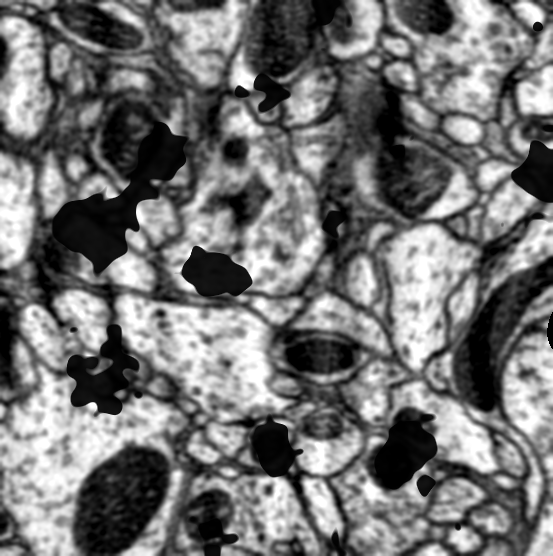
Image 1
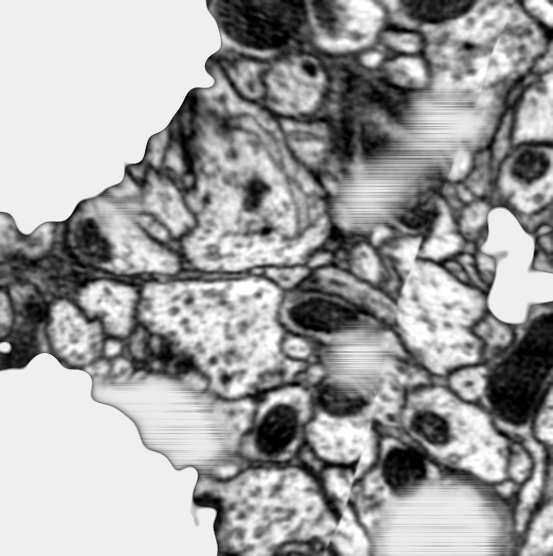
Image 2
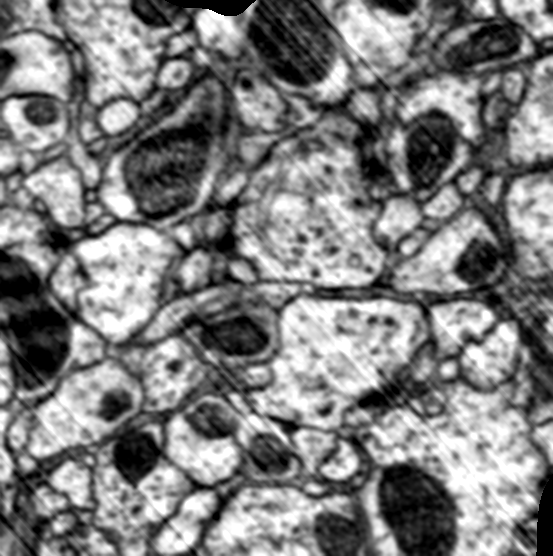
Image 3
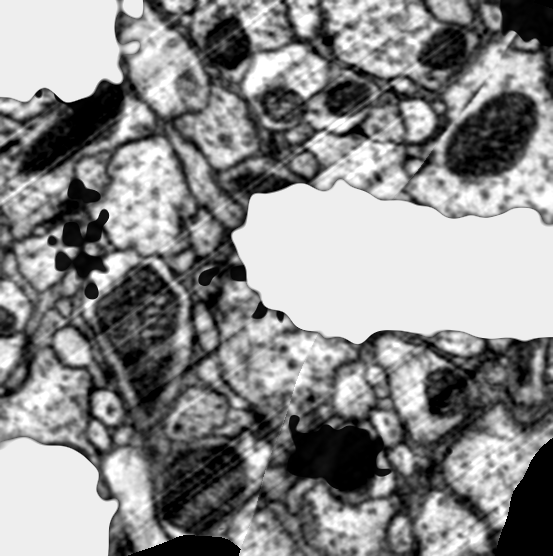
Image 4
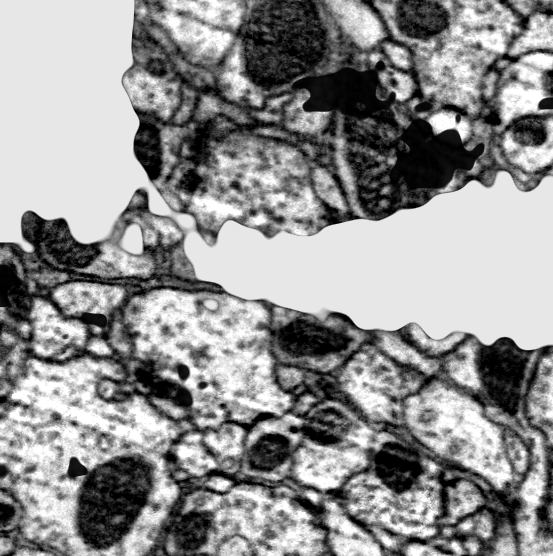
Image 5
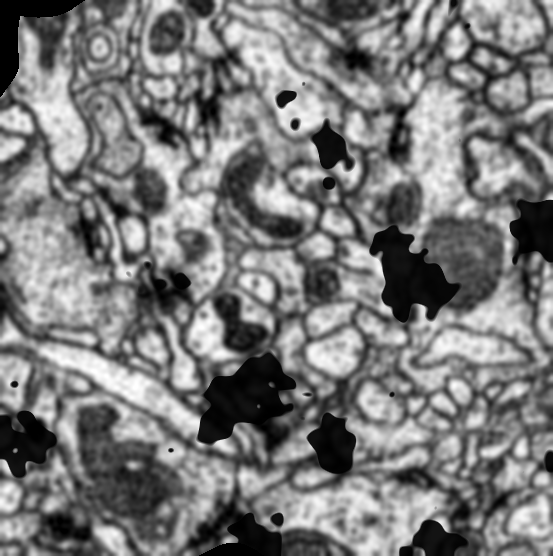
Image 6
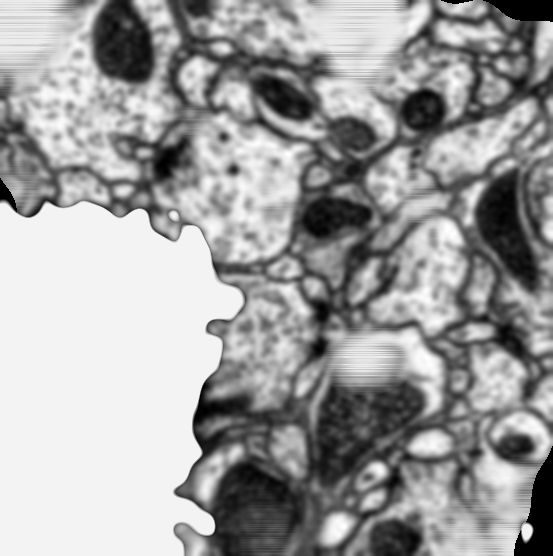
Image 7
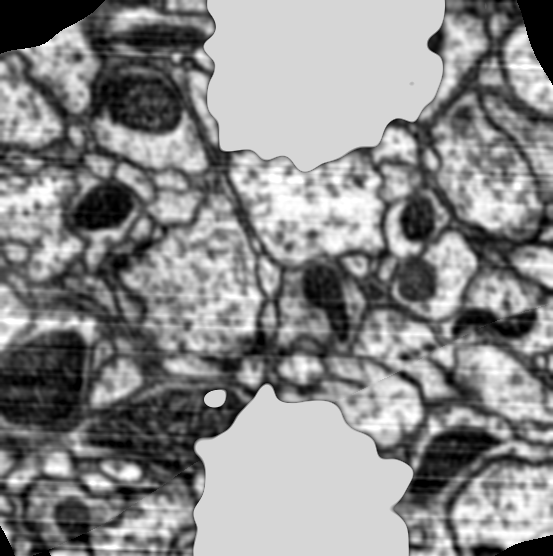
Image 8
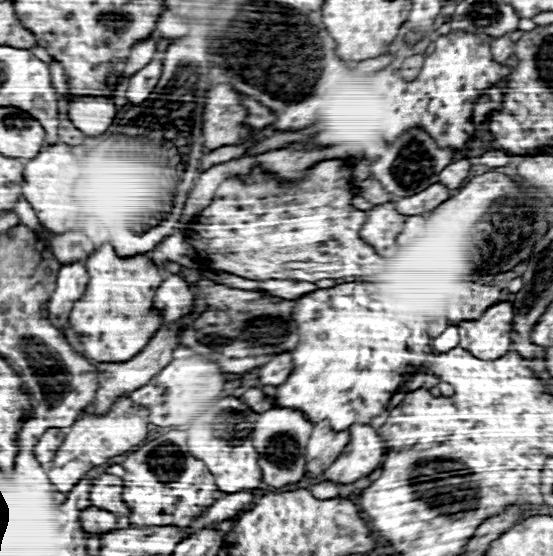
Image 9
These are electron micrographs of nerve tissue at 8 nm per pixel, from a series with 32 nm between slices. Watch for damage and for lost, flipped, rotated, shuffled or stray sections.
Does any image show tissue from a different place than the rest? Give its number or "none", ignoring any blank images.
6

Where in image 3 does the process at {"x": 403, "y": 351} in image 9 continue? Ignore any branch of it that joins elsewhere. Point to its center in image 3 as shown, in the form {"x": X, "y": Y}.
{"x": 334, "y": 353}

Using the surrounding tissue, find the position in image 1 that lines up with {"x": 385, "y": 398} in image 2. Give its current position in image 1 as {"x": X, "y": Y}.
{"x": 375, "y": 402}

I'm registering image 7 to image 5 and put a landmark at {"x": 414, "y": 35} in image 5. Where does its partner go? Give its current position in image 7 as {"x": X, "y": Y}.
{"x": 386, "y": 522}

